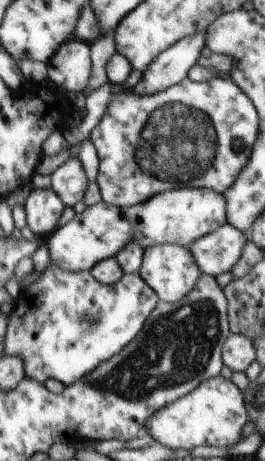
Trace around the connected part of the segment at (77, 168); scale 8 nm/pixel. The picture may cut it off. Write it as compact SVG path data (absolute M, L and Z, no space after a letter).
M72 157L68 164L64 164L51 177L54 182L53 189L64 199L66 206L74 208L79 202L85 202L91 182L88 180L82 160Z

